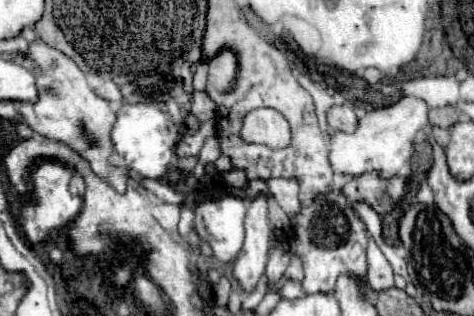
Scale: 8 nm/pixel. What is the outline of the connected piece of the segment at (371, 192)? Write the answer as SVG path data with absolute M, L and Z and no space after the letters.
M370 172L358 178L350 178L342 186L342 194L350 200L352 206L358 202L366 202L378 214L382 214L382 212L390 212L392 206L402 198L404 184L406 184L404 178L382 180L380 176L376 176L376 172Z

